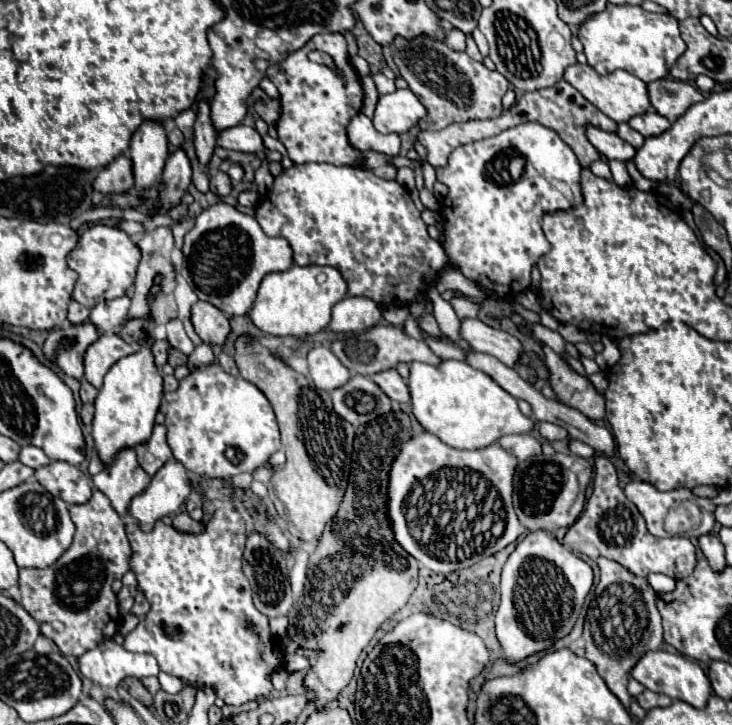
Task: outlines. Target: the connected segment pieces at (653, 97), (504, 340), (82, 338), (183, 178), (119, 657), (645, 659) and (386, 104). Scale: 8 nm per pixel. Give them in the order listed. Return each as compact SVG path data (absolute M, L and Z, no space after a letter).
M662 78L650 82L648 96L652 108L670 122L682 116L692 104L704 100L704 94L698 88L694 88L690 82L682 82L674 78Z
M466 318L460 322L460 338L466 340L476 352L492 354L510 368L514 368L522 352L522 344L512 334L496 330L478 318Z
M92 324L66 326L62 330L50 330L42 352L48 362L54 362L64 374L82 380L84 378L84 352L98 338L98 330Z
M180 146L176 148L174 154L166 160L162 182L160 182L160 196L158 200L162 202L164 208L172 208L180 202L182 194L192 182L192 162L186 150Z
M114 640L102 642L94 650L84 652L78 658L78 666L82 676L110 688L116 688L126 676L144 680L148 676L158 676L160 672L154 656L128 652Z
M650 650L636 662L636 666L632 668L630 674L632 674L632 678L636 678L640 684L650 688L652 692L662 692L662 694L670 696L672 700L688 702L694 708L704 708L708 702L708 696L712 694L712 688L710 688L710 682L706 678L704 670L694 660L688 660L682 654L672 654L666 650Z
M396 90L392 94L382 94L374 112L374 128L378 132L404 134L426 114L422 102L408 90Z

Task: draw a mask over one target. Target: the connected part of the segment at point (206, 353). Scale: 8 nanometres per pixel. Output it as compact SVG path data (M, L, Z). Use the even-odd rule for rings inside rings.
M200 344L200 346L196 346L196 350L190 354L190 358L188 358L188 368L198 368L198 366L204 366L204 364L210 364L212 360L214 360L212 346L210 346L210 344Z

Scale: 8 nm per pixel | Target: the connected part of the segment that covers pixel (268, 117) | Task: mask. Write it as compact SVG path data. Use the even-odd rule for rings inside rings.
M256 100L256 104L254 104L254 110L258 112L258 116L260 116L262 120L266 120L266 122L268 122L268 134L270 134L270 136L273 138L277 138L278 135L276 131L276 122L278 122L278 118L280 118L281 114L280 100Z

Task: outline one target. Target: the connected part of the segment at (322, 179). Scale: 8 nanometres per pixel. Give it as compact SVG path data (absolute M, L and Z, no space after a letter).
M310 162L310 164L294 164L292 168L284 170L282 174L276 176L276 182L272 186L272 190L268 192L268 196L258 204L256 208L256 220L260 222L262 230L268 234L268 236L280 236L280 238L286 238L294 250L294 264L298 266L308 266L308 264L320 264L320 266L334 266L340 270L340 274L344 276L346 284L348 284L348 294L350 296L368 296L372 298L376 304L380 304L380 308L386 308L390 304L410 304L416 294L426 286L428 280L434 280L440 270L448 264L448 256L444 252L444 248L430 238L428 230L426 230L426 224L420 216L420 210L414 206L410 194L406 188L402 188L398 182L394 180L384 180L384 178L378 178L376 174L372 174L370 170L360 170L360 168L352 168L352 166L334 166L334 164L316 164L316 162Z

